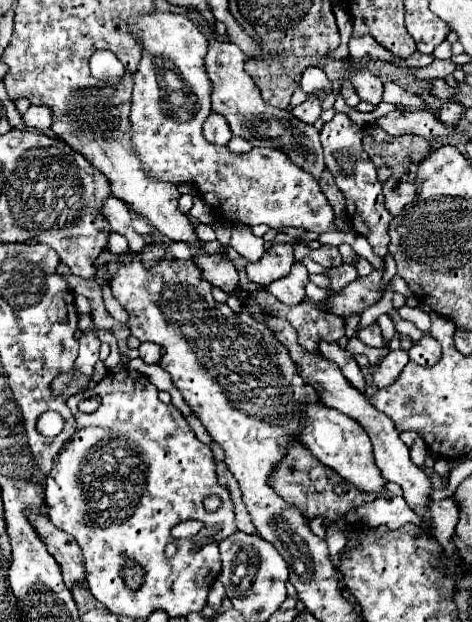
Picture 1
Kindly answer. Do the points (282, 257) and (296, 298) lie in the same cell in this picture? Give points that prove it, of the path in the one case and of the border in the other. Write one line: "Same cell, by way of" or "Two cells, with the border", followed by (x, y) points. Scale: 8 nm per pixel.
Two cells, with the border (267, 287), (272, 282), (278, 281), (280, 278), (286, 277), (290, 273), (290, 270), (292, 269), (292, 266), (294, 265), (295, 261)

